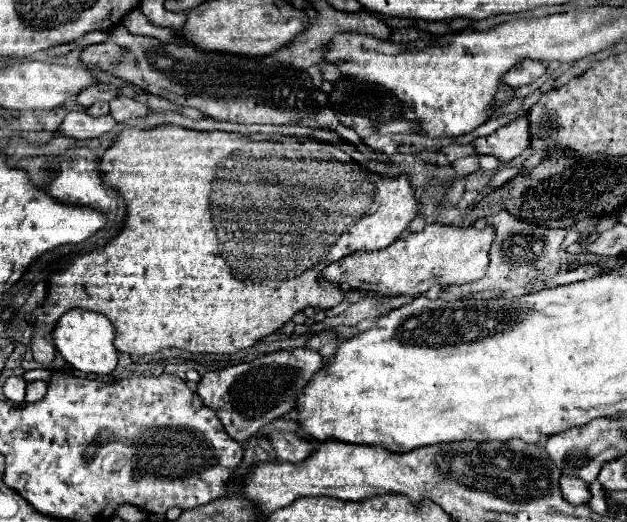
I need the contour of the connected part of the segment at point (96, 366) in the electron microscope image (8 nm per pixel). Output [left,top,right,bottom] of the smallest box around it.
[54,309,118,375]

